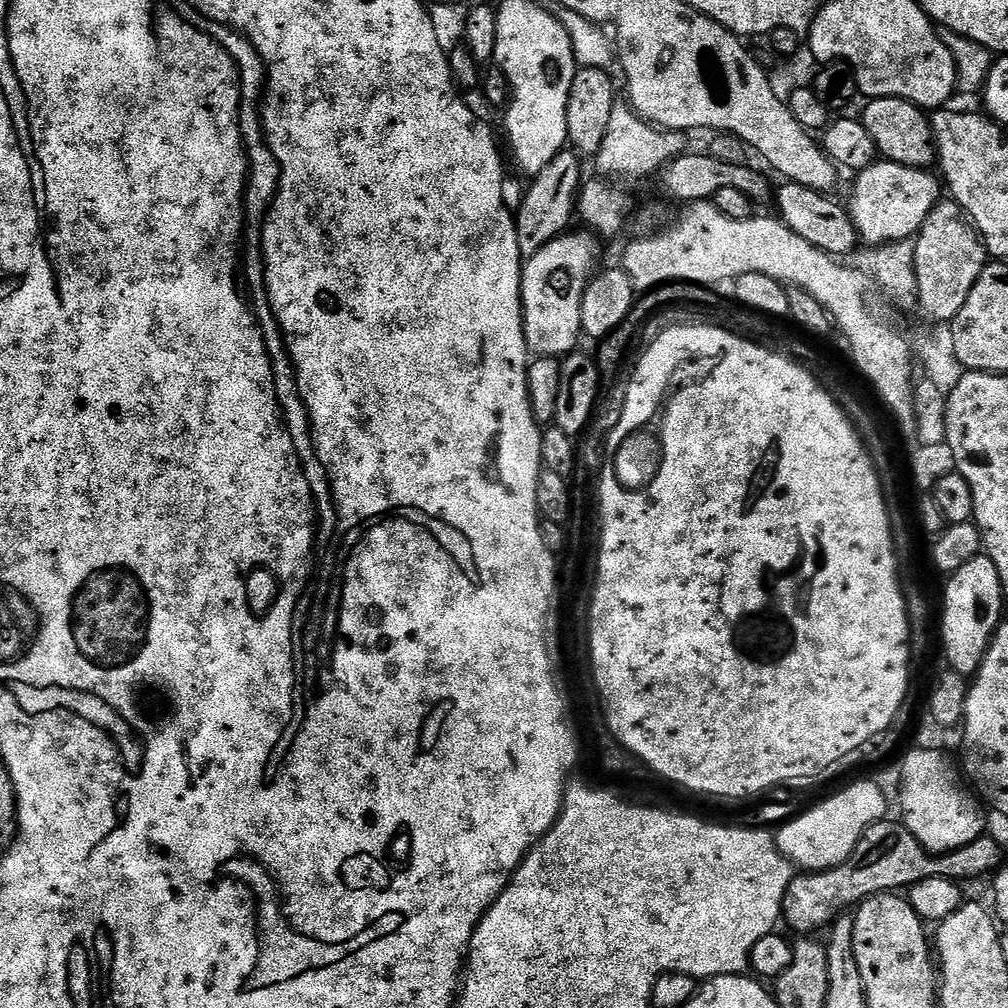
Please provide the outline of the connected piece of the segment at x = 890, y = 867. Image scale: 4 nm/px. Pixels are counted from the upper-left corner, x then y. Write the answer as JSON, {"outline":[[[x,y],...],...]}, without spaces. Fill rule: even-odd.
{"outline":[[[885,818],[868,827],[850,858],[838,867],[793,875],[781,908],[785,925],[800,932],[796,934],[812,934],[818,928],[825,929],[836,917],[873,895],[898,892],[930,877],[946,877],[947,880],[965,882],[984,875],[987,877],[1001,867],[1000,848],[990,836],[980,837],[957,852],[931,856],[901,821],[890,821]]]}

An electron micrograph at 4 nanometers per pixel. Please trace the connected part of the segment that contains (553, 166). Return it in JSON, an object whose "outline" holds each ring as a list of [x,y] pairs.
{"outline":[[[565,150],[558,153],[554,162],[546,166],[538,175],[531,177],[528,193],[520,204],[520,209],[515,209],[516,233],[518,234],[518,250],[521,257],[527,258],[538,254],[542,246],[552,240],[565,235],[569,231],[568,223],[574,220],[578,212],[578,197],[585,179],[584,172],[580,169],[581,157],[575,151]]]}

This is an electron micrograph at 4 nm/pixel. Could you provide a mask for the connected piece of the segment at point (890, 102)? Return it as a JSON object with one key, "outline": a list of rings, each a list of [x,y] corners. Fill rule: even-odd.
{"outline":[[[872,98],[862,113],[866,130],[874,138],[876,151],[887,163],[901,164],[907,168],[931,169],[937,163],[936,139],[932,133],[932,122],[929,113],[911,104],[908,100],[898,98]]]}

